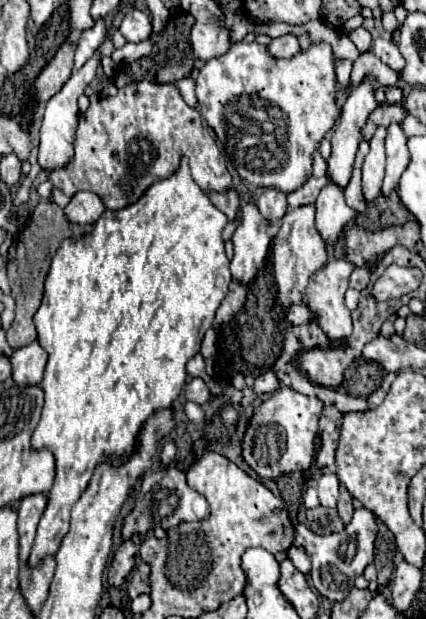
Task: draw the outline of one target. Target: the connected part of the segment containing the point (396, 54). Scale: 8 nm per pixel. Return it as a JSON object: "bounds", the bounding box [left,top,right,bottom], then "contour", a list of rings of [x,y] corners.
{"bounds":[372,38,406,72],"contour":[[[376,38],[374,44],[372,44],[372,52],[374,52],[384,64],[388,64],[392,70],[396,70],[396,72],[402,72],[402,70],[404,70],[404,64],[406,64],[406,62],[404,62],[404,58],[402,58],[396,42],[384,40],[384,38]]]}

